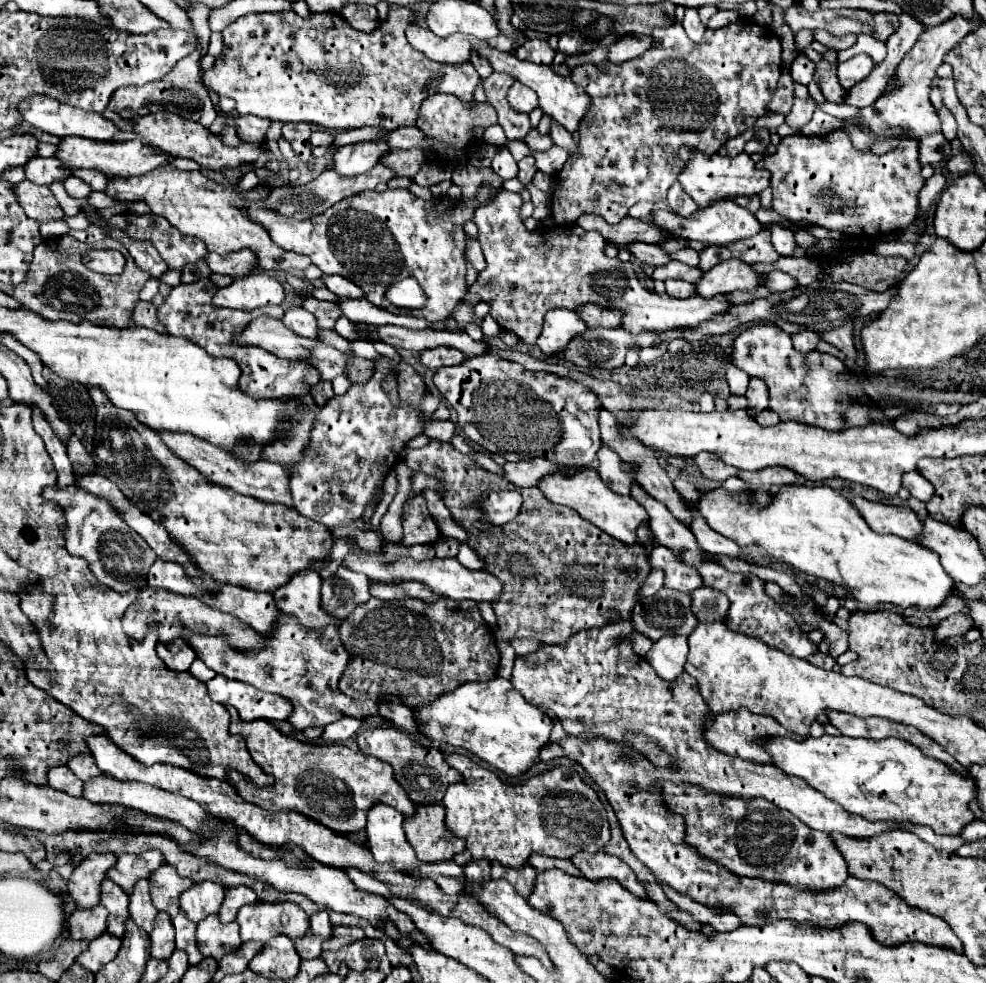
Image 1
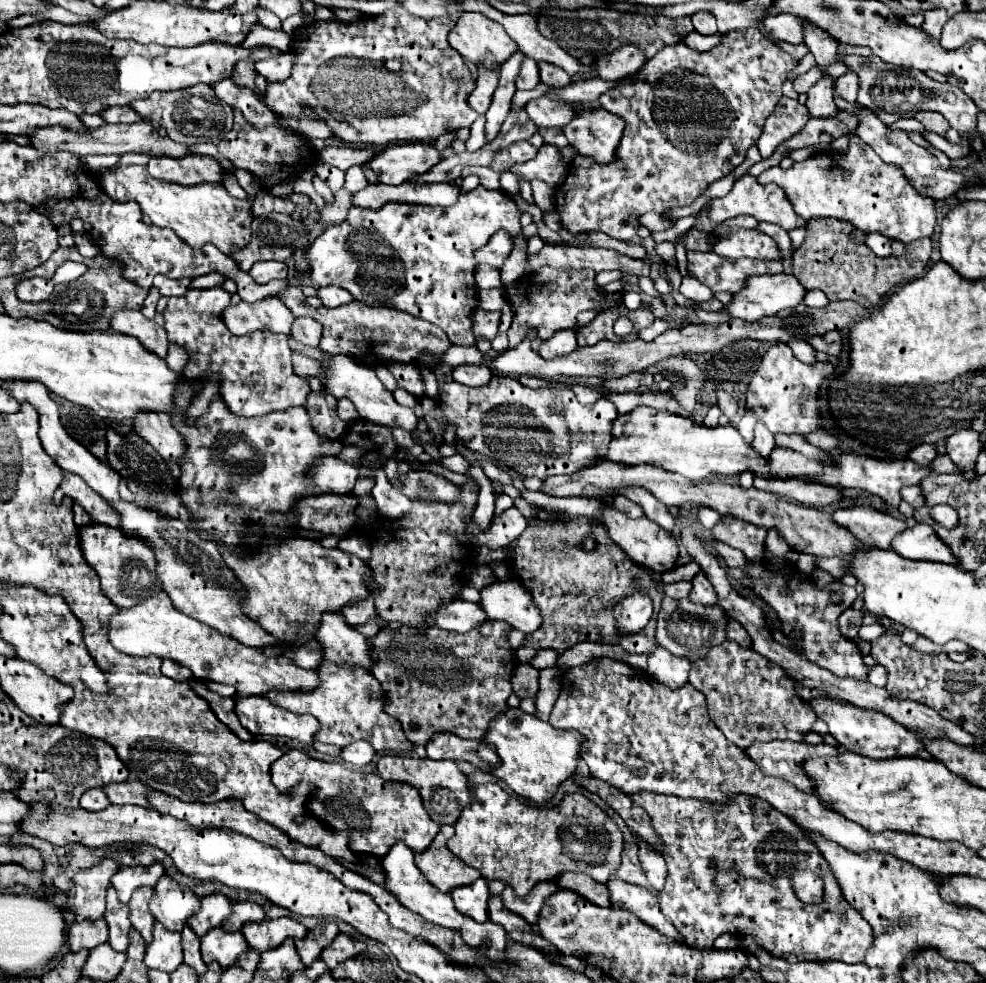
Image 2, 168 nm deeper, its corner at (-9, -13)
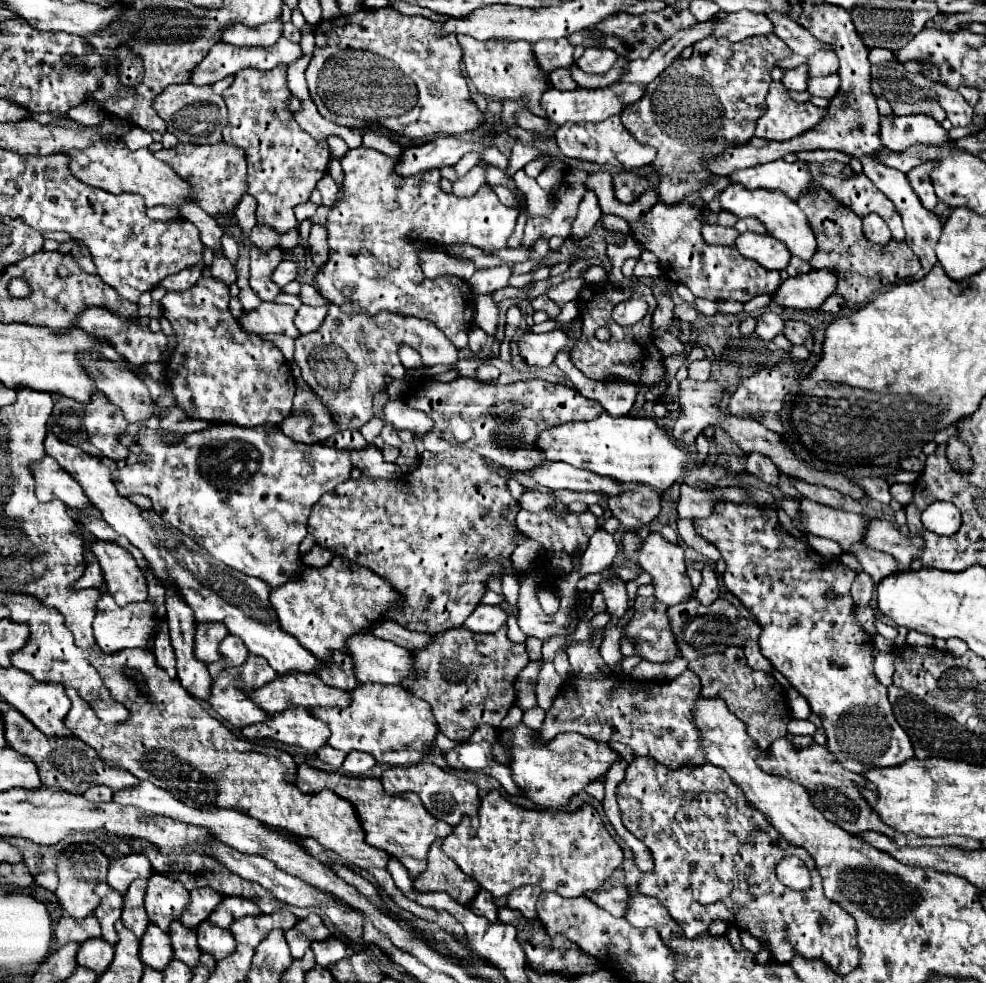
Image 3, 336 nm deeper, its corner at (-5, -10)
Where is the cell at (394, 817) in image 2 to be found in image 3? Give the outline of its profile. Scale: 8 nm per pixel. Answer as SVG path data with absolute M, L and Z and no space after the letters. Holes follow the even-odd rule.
M302 763L300 767L297 767L296 785L305 794L316 794L327 787L332 789L338 797L350 801L356 807L358 819L366 833L366 843L372 847L384 849L392 857L400 859L400 863L408 869L410 879L416 879L418 873L422 873L422 869L426 869L426 855L428 855L430 845L438 837L448 837L452 833L450 825L446 825L444 821L438 821L436 817L430 817L430 813L426 813L422 801L418 801L418 797L414 793L388 797L378 779L368 779L368 777L352 779L352 777L344 777L338 773L318 771L318 769L312 769L306 763Z

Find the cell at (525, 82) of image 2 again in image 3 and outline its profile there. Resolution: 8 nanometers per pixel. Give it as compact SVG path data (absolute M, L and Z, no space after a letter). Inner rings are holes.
M566 39L558 41L538 41L534 43L534 53L544 71L558 67L570 67L574 61L574 45Z

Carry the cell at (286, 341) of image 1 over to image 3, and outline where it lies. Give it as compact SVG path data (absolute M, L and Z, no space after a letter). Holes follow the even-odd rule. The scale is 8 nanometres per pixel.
M388 401L386 403L386 407L384 407L384 417L400 431L400 429L408 429L408 431L412 431L414 435L426 435L432 427L434 427L434 423L432 423L432 419L426 415L426 413L422 413L422 411L418 411L418 409L412 409L408 403L404 403L404 401Z

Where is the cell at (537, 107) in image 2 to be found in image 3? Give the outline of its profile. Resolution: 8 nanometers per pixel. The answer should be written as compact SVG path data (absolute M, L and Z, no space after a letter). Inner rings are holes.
M614 83L606 89L574 89L574 91L558 91L558 89L548 89L542 97L542 109L548 113L548 119L554 121L556 125L564 123L580 123L580 121L590 121L598 123L604 121L612 115L620 115L626 105L632 105L634 101L640 101L646 93L646 85L640 83Z

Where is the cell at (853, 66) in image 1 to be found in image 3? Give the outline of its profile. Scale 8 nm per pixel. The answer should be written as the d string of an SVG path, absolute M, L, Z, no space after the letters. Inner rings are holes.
M838 75L810 77L810 79L808 79L808 93L814 95L814 97L832 99L838 89L840 89L840 77L838 77Z

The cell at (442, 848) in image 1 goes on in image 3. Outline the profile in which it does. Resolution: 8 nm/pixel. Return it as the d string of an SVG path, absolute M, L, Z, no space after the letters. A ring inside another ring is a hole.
M442 839L434 841L428 853L428 867L426 871L414 881L414 889L420 893L428 891L444 891L460 905L468 907L478 893L478 883L466 877L450 857L442 853Z

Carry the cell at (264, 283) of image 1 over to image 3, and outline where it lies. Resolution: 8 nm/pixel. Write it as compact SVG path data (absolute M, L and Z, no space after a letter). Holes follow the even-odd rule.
M262 303L256 311L244 313L240 325L250 333L284 333L292 339L300 337L294 325L296 309L290 305Z

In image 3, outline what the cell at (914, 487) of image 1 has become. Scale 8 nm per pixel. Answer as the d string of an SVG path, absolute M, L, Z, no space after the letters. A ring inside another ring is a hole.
M906 483L890 485L890 495L892 495L892 499L896 499L896 501L902 503L902 505L908 505L908 503L912 501L912 493L914 493L914 487L912 487L912 485L906 485Z

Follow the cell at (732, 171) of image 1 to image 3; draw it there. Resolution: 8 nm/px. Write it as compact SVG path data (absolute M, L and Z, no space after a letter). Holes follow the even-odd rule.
M728 185L720 193L720 201L722 201L722 207L732 211L736 217L756 217L756 219L760 219L768 227L770 235L774 235L776 239L780 239L782 243L788 245L792 255L796 255L796 257L800 257L804 261L810 261L810 257L814 255L814 251L816 251L814 231L812 231L804 211L794 201L790 201L784 193L766 191L766 189L750 191L746 187L742 187L742 185Z

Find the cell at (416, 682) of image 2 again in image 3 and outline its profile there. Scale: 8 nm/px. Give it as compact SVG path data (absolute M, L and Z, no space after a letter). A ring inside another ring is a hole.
M466 627L450 629L438 633L434 641L418 653L418 675L404 679L402 687L418 699L428 701L440 731L458 741L458 727L474 729L480 723L500 727L516 701L516 677L528 661L524 645L512 643L506 637L506 629L500 629L494 635L470 633Z

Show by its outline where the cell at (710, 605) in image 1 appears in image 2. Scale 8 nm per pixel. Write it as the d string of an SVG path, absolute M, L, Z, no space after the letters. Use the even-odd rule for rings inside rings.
M730 618L730 624L726 624L726 638L736 640L740 646L752 646L752 640L750 640L750 634L746 632L746 628L742 628L742 624L738 624L732 618Z

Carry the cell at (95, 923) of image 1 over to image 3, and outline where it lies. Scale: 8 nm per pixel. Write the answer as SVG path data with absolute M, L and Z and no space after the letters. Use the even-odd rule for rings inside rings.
M94 915L84 917L84 919L72 919L72 917L60 917L60 921L54 927L54 937L58 945L66 943L82 943L86 939L98 937L98 919Z

